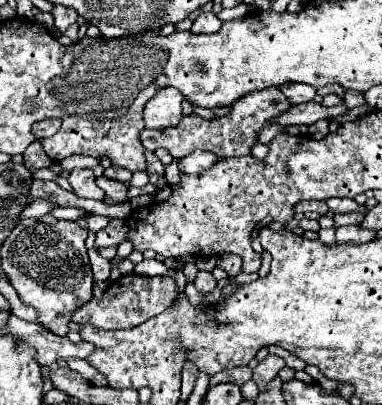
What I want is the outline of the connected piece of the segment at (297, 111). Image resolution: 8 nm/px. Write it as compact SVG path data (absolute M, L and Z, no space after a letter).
M305 103L305 105L293 105L291 109L287 109L285 113L269 119L269 125L277 123L283 127L289 125L313 125L319 119L331 119L331 117L339 117L345 115L349 109L345 105L337 105L337 107L323 107L321 103Z

